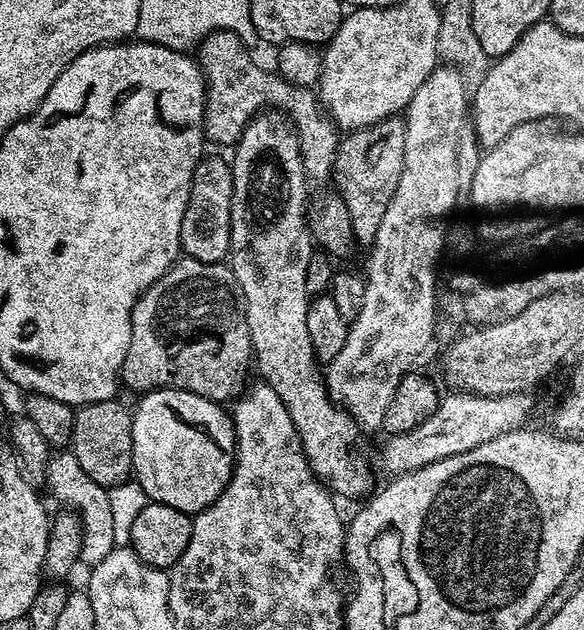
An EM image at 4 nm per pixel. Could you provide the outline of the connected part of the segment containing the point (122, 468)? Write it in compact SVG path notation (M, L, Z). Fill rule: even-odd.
M111 398L77 406L70 444L70 449L74 457L78 457L78 465L82 465L86 477L90 477L90 481L98 481L98 485L107 488L127 483L134 475L132 469L132 458L134 457L132 411L116 402L115 398Z

